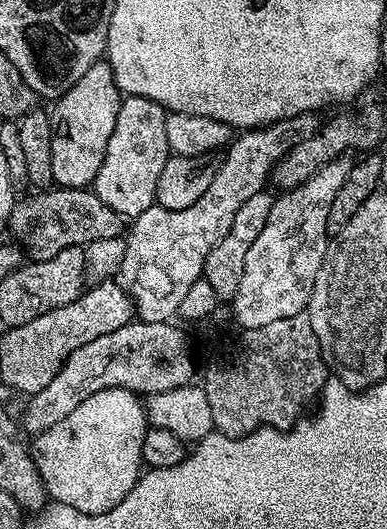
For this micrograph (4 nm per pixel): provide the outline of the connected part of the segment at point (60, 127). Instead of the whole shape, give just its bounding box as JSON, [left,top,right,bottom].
[50,60,124,190]

